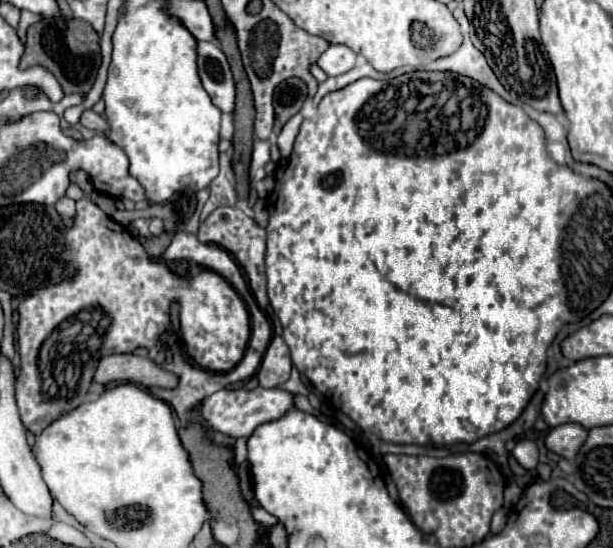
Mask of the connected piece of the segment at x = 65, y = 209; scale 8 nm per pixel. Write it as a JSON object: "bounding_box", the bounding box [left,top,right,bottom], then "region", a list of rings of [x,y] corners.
{"bounding_box":[56,198,74,218],"region":[[[60,198],[58,202],[56,202],[56,210],[60,212],[60,216],[66,216],[66,218],[72,218],[74,216],[74,200],[70,200],[70,198]]]}

